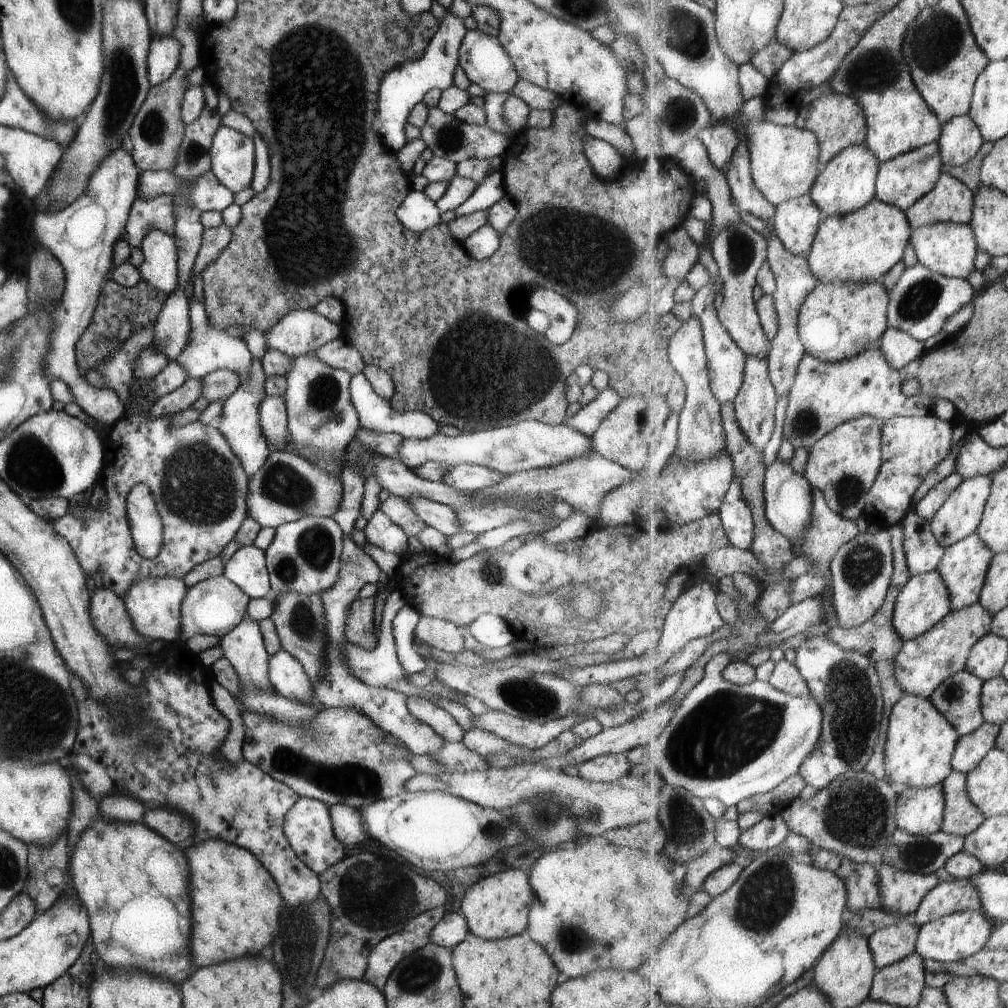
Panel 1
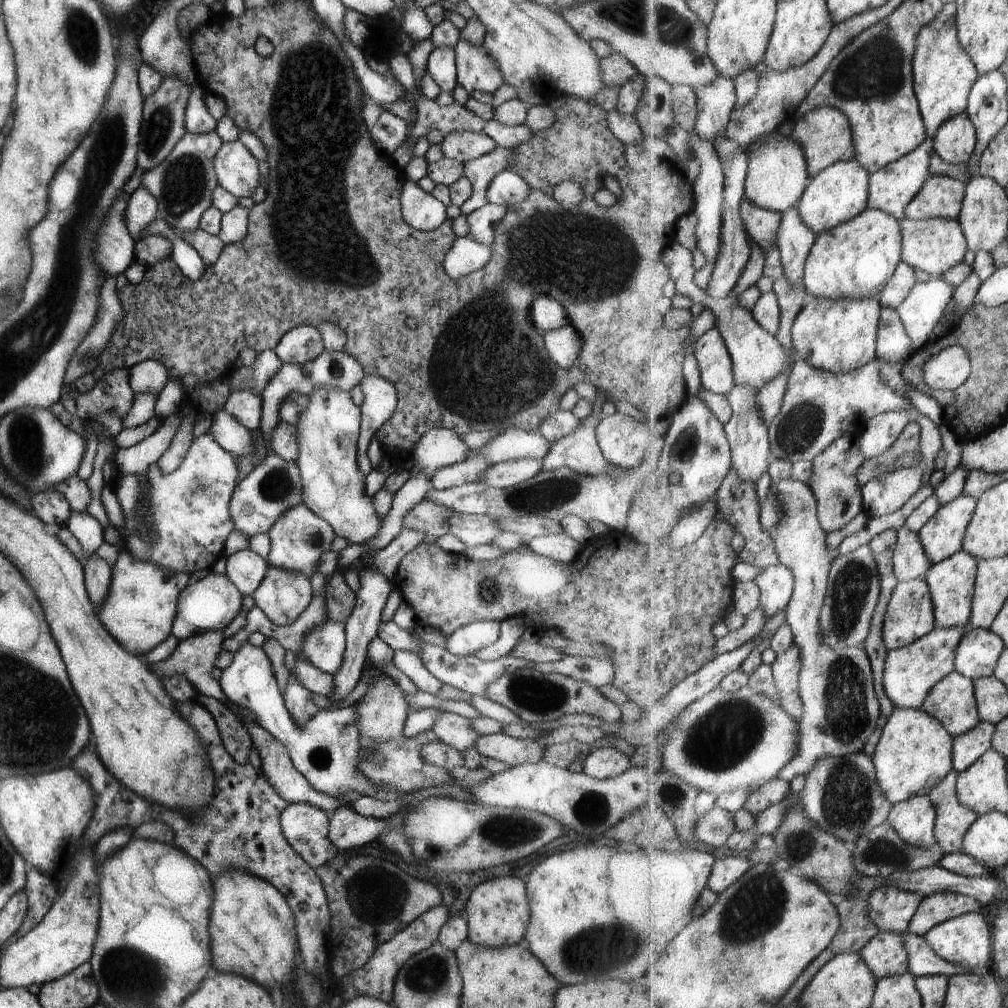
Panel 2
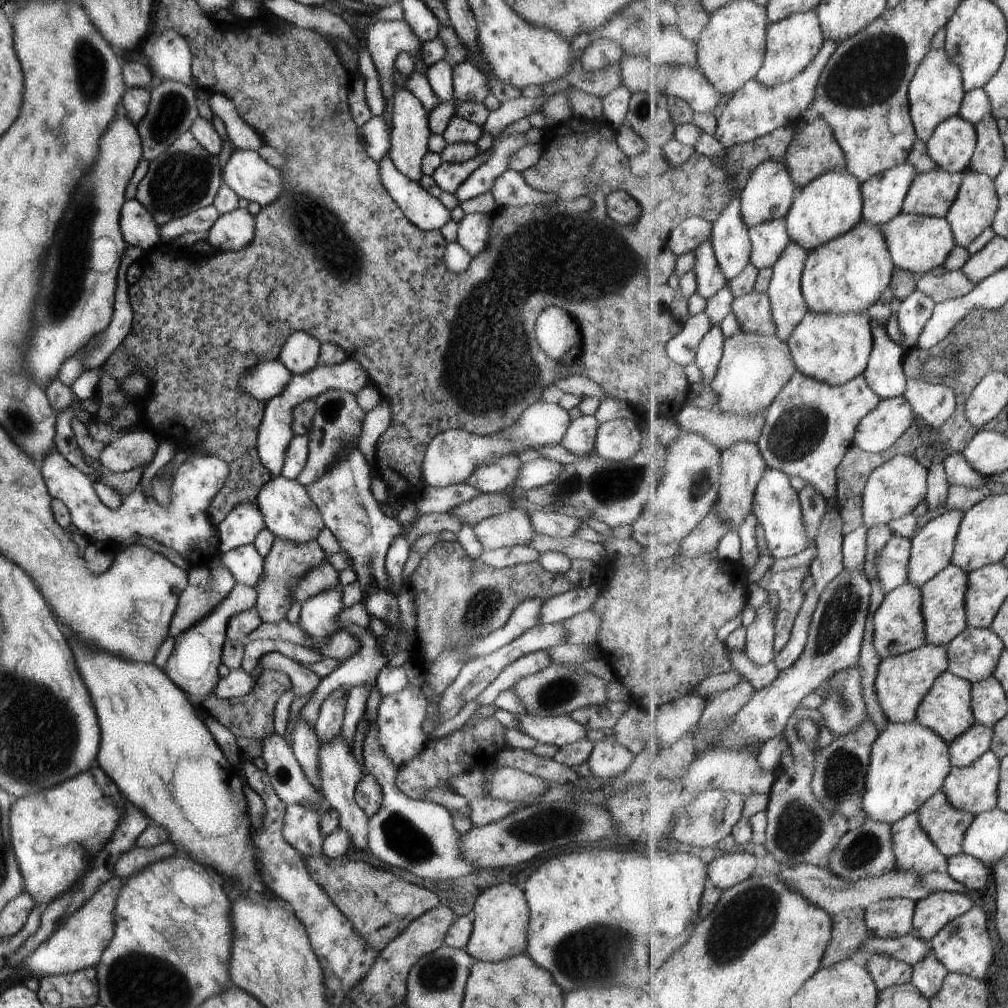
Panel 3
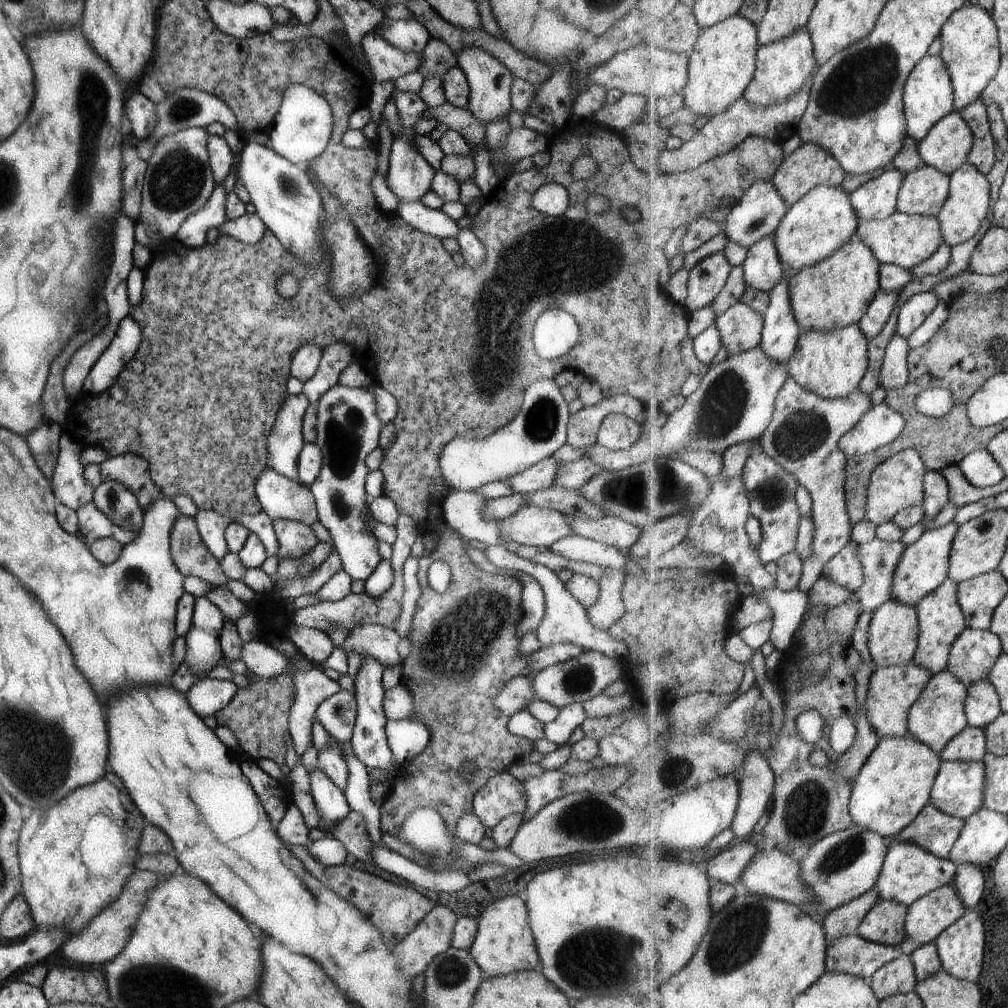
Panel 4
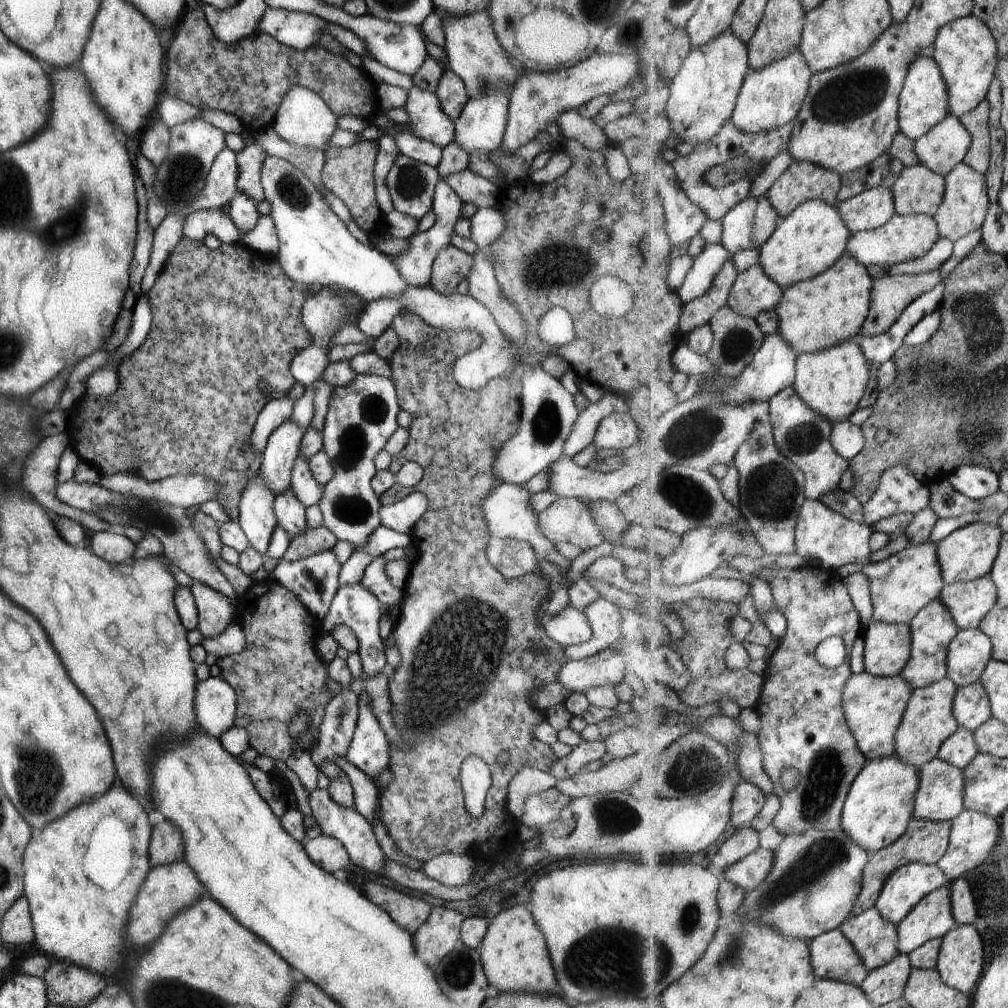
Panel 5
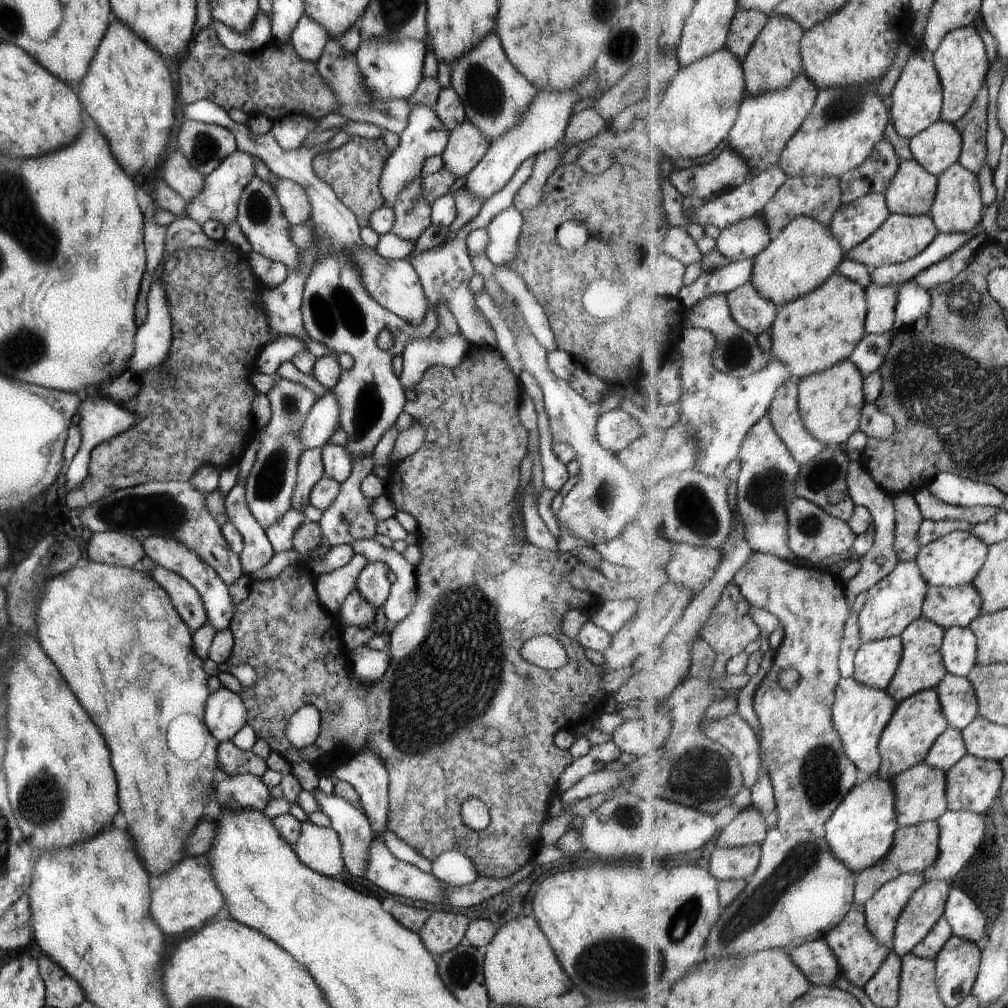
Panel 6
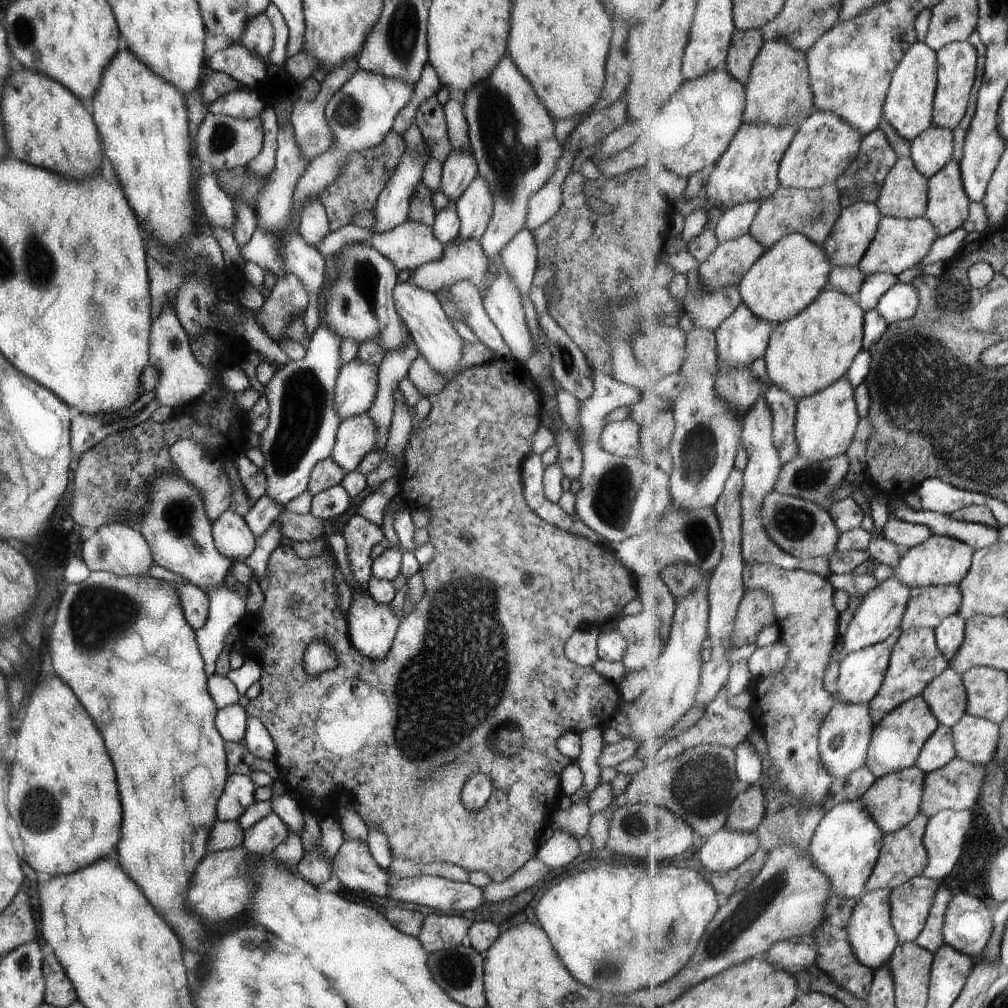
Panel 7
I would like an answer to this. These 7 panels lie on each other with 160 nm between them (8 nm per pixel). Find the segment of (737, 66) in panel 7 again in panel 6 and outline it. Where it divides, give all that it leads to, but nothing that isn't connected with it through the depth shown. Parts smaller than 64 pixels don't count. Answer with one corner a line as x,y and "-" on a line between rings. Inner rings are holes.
739,8
736,19
732,23
732,31
726,48
731,49
741,63
744,63
749,52
752,52
753,44
756,44
757,36
761,35
769,20
770,17
761,10

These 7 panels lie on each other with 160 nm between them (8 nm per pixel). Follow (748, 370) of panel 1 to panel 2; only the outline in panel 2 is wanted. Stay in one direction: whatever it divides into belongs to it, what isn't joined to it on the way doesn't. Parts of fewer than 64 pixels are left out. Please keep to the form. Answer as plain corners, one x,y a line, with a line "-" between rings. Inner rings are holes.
749,385
735,387
726,394
733,409
732,419
724,425
726,435
732,450
732,466
740,479
748,483
759,482
759,478
768,472
771,464
771,446
769,446
769,427
760,412
759,391

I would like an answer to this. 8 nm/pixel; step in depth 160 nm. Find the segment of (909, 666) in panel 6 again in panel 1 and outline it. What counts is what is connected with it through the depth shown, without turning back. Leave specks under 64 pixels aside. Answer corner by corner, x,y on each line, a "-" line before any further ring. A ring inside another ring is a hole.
975,532
972,536
967,536
961,542
957,542
953,547
947,549
940,567
937,568
937,571
944,577
949,592
952,593
953,610
965,609
967,606
973,606
973,604
980,602
989,568
991,568
993,558
996,556
995,552
985,544
985,540
981,540
981,538
983,536
979,536

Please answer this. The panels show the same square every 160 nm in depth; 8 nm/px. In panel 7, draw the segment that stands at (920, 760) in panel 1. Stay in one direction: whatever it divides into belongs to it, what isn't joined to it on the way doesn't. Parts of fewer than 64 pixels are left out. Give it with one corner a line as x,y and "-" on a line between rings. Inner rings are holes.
863,800
830,806
825,818
817,827
808,850
816,862
816,867
832,879
833,897
859,900
865,894
866,884
873,874
876,862
880,858
881,847
884,846
884,838
884,832
876,823
873,814
868,812
867,805
864,804

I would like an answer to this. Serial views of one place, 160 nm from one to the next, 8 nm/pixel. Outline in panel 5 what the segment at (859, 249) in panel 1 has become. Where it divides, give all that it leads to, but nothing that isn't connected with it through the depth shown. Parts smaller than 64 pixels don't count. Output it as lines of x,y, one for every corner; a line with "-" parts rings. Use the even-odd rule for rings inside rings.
847,253
818,277
786,288
775,312
780,333
798,356
818,353
861,336
872,303
874,285
874,280
863,266

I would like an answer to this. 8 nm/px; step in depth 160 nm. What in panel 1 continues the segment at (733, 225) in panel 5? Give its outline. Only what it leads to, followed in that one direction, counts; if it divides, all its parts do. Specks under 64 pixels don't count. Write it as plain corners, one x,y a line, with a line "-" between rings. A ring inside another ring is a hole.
754,97
741,108
739,122
745,130
749,156
752,157
753,180
769,203
782,204
802,195
811,195
822,169
820,137
797,126
771,124
765,120
767,98

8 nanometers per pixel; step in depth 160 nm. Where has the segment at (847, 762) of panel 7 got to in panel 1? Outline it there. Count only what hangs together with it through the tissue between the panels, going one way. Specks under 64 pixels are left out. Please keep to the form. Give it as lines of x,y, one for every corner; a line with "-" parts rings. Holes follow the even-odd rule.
981,602
965,609
953,610
936,627
919,638
905,641
895,662
897,682
915,696
930,698
945,680
968,668
972,649
992,633
994,615

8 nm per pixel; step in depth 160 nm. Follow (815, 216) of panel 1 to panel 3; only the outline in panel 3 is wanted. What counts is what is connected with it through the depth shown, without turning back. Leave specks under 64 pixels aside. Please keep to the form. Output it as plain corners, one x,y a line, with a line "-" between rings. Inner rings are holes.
791,242
789,247
785,248
784,256
777,260
775,267
772,269
772,279
767,293
769,298
771,298
771,304
773,304
773,318
775,318
775,324
777,324
777,336
783,342
789,341
793,330
801,324
801,320
804,320
809,313
808,302
805,301
802,290
802,278
809,253
810,251
803,244

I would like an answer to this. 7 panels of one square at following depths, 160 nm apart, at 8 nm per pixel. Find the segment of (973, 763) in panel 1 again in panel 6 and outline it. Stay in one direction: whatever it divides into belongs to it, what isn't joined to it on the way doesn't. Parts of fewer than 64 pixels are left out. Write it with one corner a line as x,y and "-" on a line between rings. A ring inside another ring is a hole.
950,727
929,752
926,764
948,772
967,755
969,748
965,746
964,733
960,729

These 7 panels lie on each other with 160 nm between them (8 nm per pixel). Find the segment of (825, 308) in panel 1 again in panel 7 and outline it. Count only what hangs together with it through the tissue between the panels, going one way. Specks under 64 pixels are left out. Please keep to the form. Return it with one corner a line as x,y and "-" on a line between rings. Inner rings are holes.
847,376
832,384
829,388
816,392
813,396
799,400
796,416
796,437
800,455
812,461
826,461
847,454
859,420
856,389

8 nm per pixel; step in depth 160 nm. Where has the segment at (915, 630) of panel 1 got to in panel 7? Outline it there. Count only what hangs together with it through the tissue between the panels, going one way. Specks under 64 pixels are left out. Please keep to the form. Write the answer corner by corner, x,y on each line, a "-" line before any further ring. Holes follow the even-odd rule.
897,629
885,640
871,648
848,654
840,664
837,687
845,703
870,703
883,686
892,652
902,630

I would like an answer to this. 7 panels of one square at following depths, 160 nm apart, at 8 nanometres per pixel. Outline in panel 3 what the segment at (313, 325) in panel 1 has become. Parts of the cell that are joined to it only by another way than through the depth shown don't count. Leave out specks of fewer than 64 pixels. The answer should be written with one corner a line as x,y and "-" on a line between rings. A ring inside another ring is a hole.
303,331
292,332
286,337
277,359
292,375
306,373
316,365
320,344
318,339

